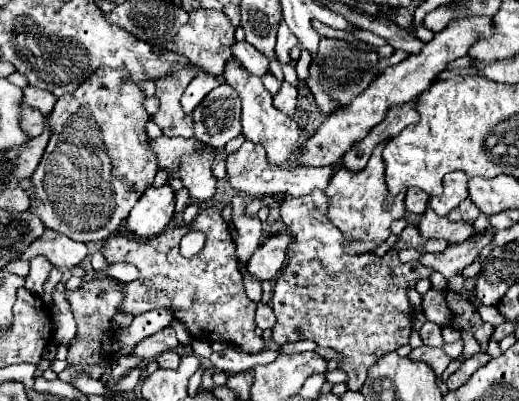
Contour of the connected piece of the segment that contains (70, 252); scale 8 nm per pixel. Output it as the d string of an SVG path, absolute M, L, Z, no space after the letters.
M46 229L38 239L34 239L26 247L22 259L32 259L36 255L44 255L58 269L62 269L62 267L72 269L84 261L84 257L88 255L88 249L84 243L76 243L76 241L68 239L66 235Z

